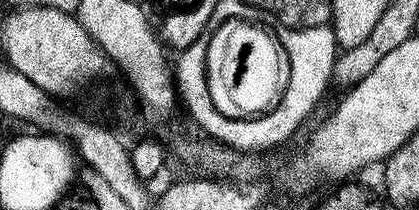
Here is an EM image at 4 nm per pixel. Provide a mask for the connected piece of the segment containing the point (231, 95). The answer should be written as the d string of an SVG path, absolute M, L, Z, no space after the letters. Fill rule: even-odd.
M231 18L212 30L206 49L206 83L217 111L227 118L246 120L266 112L278 102L283 57L276 40L253 22Z

